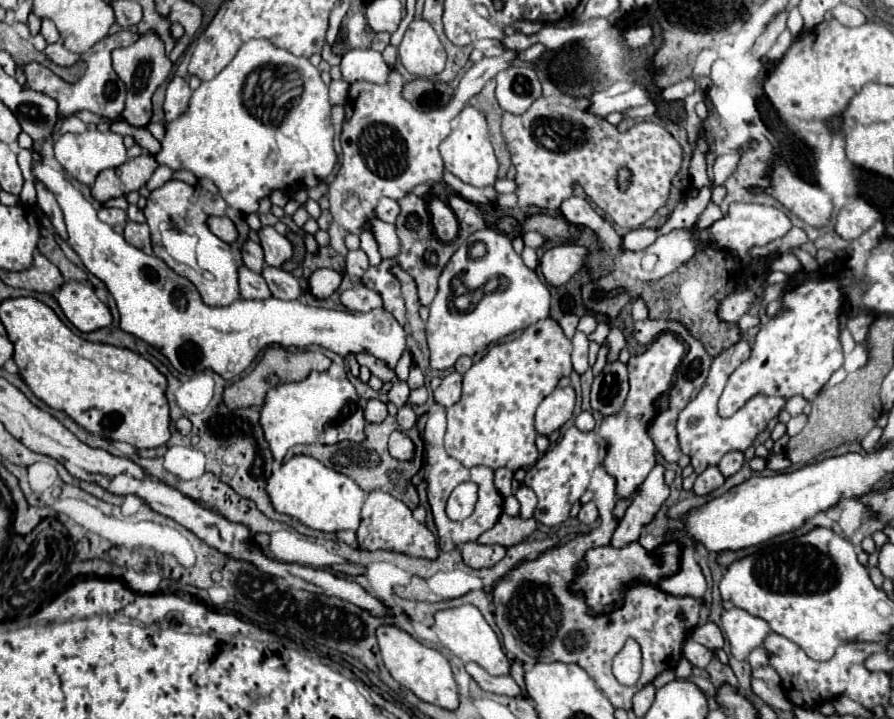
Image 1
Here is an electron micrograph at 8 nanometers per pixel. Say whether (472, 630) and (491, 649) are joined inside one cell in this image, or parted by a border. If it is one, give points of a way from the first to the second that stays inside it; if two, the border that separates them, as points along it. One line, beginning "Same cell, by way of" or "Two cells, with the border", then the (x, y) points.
Same cell, by way of (481, 641)

